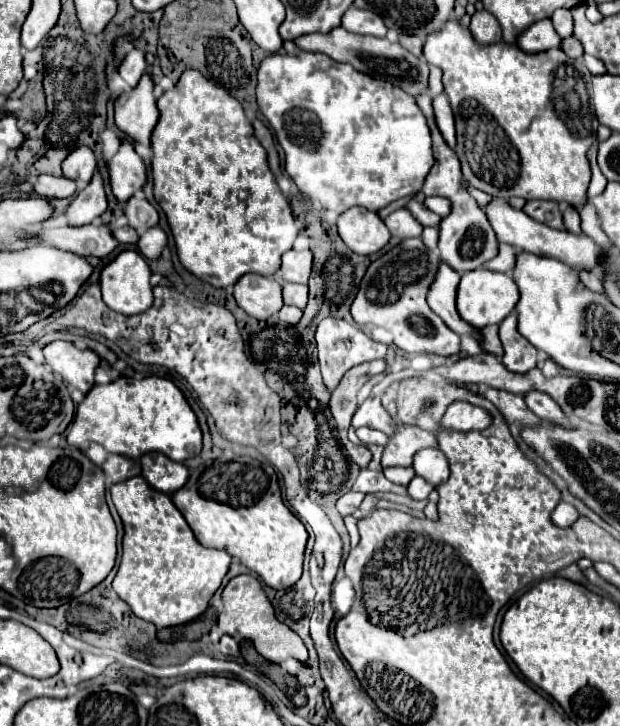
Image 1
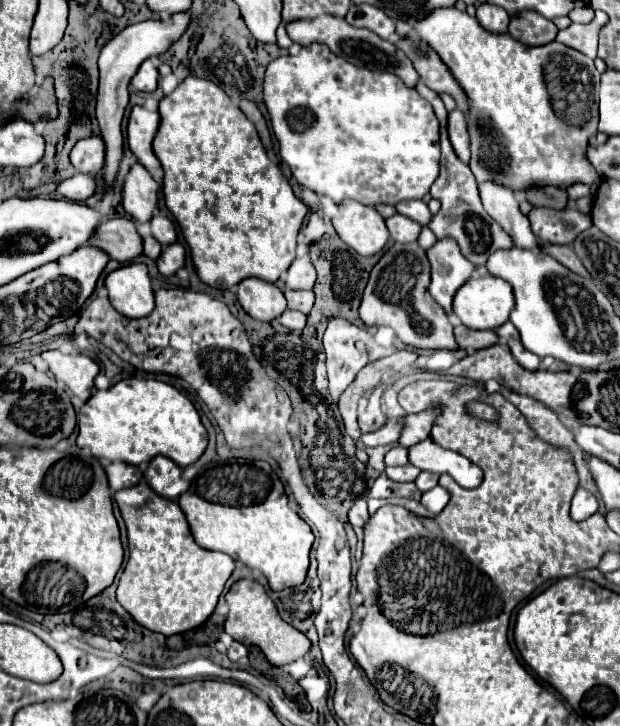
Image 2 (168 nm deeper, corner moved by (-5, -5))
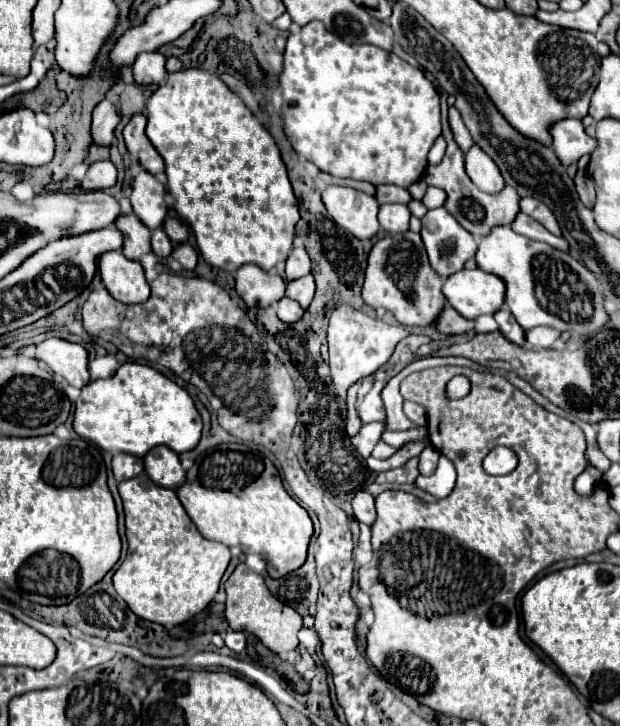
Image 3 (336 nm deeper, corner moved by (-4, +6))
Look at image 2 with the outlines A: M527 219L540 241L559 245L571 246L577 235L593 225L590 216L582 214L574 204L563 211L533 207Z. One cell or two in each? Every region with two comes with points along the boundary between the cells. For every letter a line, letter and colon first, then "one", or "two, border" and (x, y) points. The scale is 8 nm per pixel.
A: one

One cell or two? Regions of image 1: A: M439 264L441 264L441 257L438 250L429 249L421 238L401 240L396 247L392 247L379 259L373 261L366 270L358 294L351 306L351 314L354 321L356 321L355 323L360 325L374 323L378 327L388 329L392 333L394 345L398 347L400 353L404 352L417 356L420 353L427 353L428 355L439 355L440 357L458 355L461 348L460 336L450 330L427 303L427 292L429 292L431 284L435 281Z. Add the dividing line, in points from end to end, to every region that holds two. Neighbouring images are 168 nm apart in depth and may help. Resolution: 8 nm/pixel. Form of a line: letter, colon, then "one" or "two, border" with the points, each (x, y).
A: one

